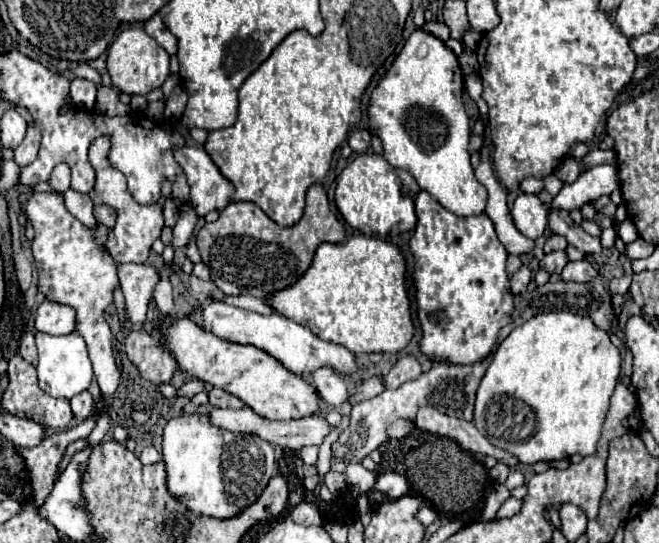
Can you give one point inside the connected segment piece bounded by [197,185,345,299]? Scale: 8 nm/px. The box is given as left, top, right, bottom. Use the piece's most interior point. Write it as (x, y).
(248, 254)

